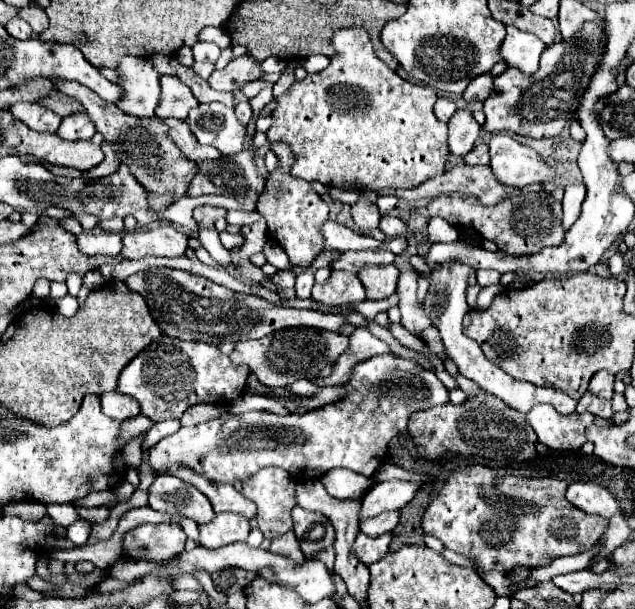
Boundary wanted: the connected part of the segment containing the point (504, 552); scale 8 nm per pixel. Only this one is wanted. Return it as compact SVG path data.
M463 465L449 477L439 495L425 509L423 531L435 535L447 549L469 557L485 571L495 569L509 573L515 565L535 569L541 565L543 557L563 557L591 549L603 533L605 521L597 515L587 515L569 503L565 489L567 483L553 477L519 477L487 465Z

